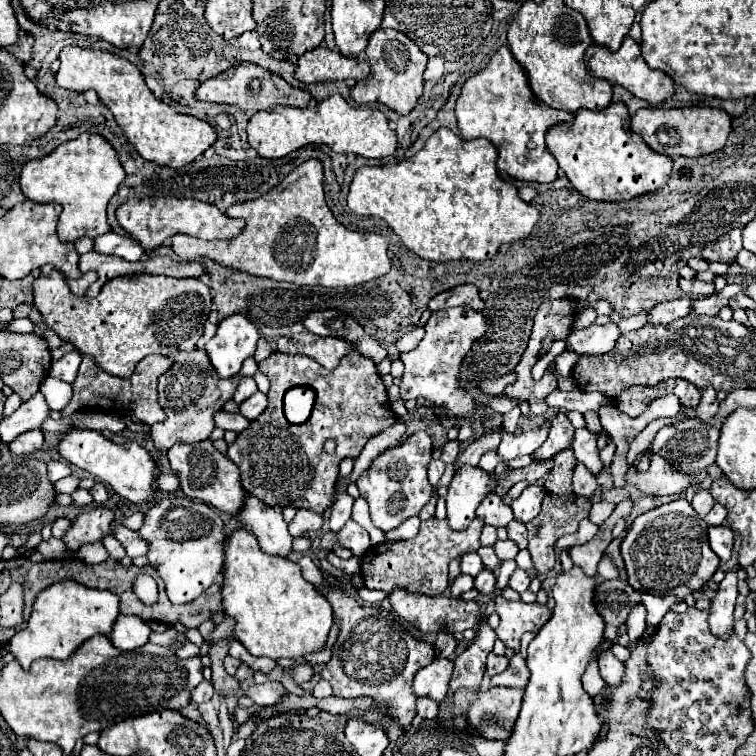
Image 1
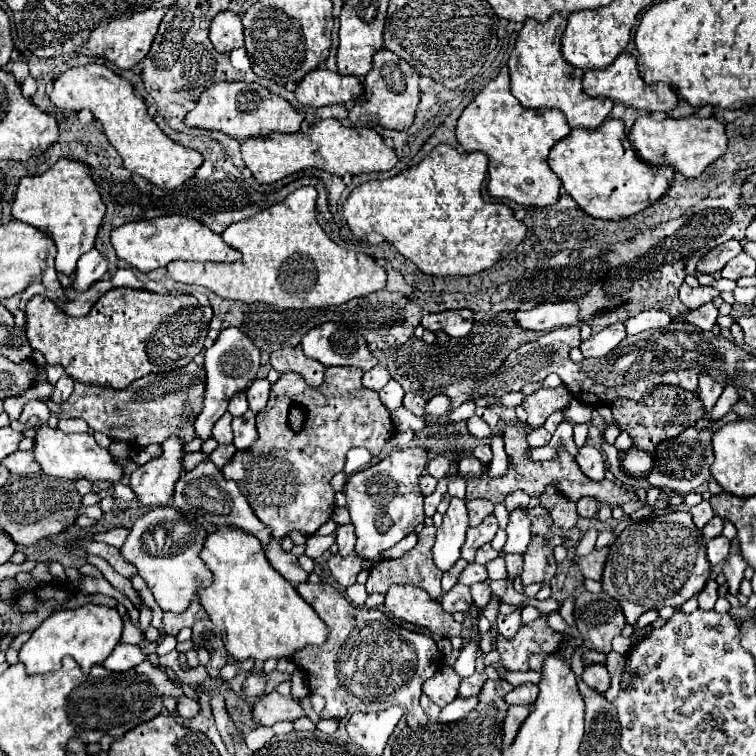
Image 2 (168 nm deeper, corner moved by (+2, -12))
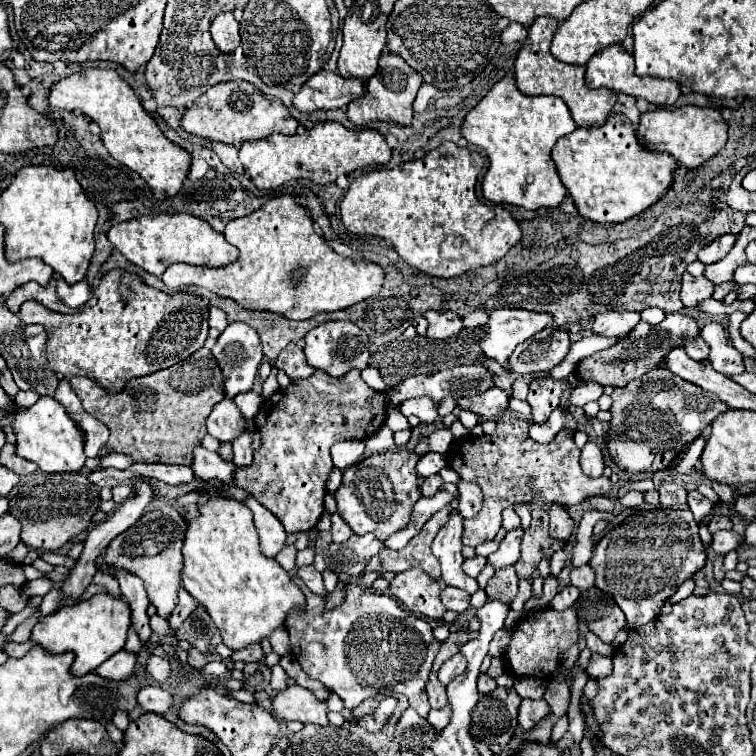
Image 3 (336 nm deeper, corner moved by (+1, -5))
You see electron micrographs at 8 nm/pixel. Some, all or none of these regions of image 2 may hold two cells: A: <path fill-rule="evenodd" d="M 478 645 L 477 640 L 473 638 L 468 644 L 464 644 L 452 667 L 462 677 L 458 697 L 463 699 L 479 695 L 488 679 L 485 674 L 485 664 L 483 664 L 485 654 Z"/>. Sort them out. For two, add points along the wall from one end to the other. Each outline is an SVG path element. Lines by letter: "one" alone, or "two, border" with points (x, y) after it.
A: two, border (478, 646), (475, 650), (474, 671), (471, 675), (462, 679)

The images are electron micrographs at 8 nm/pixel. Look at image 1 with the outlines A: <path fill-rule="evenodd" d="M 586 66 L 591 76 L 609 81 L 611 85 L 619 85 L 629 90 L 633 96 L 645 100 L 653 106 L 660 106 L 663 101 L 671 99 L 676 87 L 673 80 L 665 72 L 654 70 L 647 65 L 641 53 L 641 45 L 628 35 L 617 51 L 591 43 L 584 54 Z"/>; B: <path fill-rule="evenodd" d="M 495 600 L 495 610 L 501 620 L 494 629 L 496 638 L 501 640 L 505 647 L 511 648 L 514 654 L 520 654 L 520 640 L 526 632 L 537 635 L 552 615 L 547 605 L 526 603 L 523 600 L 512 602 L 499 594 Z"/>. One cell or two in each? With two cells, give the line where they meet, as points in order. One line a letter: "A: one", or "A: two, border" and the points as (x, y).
A: one
B: one

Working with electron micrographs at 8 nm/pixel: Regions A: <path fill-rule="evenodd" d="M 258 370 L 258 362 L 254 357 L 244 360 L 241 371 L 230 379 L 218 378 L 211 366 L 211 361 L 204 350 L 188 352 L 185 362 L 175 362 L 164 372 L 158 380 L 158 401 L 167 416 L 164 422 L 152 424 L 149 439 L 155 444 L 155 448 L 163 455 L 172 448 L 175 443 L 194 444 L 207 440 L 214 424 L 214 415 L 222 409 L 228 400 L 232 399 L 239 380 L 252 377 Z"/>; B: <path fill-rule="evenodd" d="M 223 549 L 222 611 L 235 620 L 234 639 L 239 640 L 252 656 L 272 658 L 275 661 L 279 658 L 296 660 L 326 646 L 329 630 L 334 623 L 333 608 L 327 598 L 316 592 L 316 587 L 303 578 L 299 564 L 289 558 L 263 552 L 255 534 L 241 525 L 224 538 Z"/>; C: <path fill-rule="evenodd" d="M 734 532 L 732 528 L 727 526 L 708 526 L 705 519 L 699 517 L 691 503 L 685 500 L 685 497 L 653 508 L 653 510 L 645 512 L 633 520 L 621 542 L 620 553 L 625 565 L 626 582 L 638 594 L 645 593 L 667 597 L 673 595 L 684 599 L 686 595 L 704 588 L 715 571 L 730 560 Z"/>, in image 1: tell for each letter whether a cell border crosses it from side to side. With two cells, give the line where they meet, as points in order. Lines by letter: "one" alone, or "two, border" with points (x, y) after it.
A: one
B: one
C: two, border (710, 527), (707, 530), (708, 544), (722, 564)

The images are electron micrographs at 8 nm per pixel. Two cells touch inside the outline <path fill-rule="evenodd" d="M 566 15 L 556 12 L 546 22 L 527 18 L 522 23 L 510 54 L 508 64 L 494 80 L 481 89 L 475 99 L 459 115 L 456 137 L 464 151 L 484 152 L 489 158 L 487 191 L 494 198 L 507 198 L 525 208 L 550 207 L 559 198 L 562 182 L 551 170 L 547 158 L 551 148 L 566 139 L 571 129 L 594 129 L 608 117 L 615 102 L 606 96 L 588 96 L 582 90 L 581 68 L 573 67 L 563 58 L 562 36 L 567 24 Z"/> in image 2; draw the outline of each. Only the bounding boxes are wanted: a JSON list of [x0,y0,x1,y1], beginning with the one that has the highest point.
[[506,12,615,129],[456,67,571,208]]

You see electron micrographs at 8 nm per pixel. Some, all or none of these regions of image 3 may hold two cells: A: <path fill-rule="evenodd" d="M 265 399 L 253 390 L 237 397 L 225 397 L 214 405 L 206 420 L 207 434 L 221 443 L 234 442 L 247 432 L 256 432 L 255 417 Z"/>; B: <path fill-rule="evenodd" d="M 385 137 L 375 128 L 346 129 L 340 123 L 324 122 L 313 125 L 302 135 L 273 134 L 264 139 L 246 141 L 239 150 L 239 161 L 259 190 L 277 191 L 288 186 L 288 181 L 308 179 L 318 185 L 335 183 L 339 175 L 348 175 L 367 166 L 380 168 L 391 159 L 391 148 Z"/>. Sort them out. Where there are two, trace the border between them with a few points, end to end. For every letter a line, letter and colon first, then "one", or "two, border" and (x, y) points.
A: two, border (233, 398), (232, 400), (239, 411), (246, 418), (254, 420)
B: one

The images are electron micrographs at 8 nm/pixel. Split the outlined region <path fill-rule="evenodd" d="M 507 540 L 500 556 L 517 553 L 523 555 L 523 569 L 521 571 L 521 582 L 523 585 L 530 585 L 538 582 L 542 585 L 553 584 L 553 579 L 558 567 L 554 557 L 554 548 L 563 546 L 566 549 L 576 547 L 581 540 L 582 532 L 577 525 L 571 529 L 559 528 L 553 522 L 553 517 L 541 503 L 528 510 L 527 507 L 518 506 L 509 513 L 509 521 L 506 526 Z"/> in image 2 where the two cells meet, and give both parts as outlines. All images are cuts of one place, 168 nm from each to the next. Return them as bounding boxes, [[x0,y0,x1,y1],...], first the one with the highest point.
[[520,503,582,585],[500,506,531,557]]

